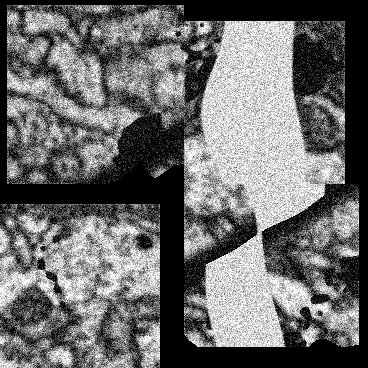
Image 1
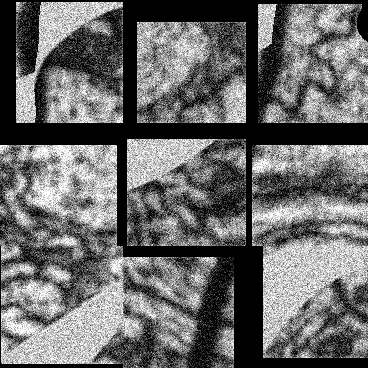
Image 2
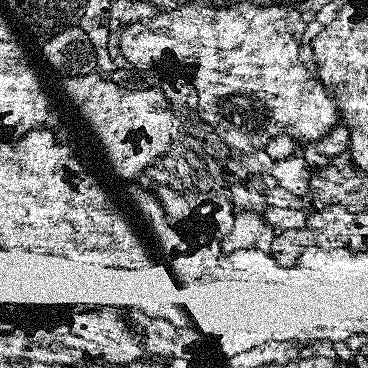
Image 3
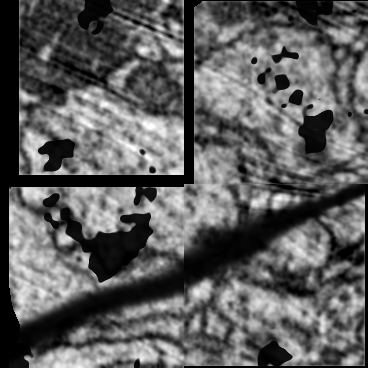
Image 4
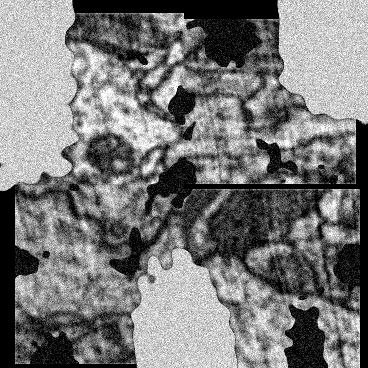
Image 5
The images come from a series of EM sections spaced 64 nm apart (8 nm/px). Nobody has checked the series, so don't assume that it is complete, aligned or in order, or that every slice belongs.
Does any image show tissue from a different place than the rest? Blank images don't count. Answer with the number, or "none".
none

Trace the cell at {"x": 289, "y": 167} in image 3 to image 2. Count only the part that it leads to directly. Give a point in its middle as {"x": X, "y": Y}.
{"x": 67, "y": 244}

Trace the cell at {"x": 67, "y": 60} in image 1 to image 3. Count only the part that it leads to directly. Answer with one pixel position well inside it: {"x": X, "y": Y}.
{"x": 251, "y": 231}

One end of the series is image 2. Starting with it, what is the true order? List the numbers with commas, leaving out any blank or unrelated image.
2, 4, 1, 5, 3

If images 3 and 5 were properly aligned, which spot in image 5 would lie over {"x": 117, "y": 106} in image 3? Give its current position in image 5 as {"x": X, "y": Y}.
{"x": 345, "y": 332}

